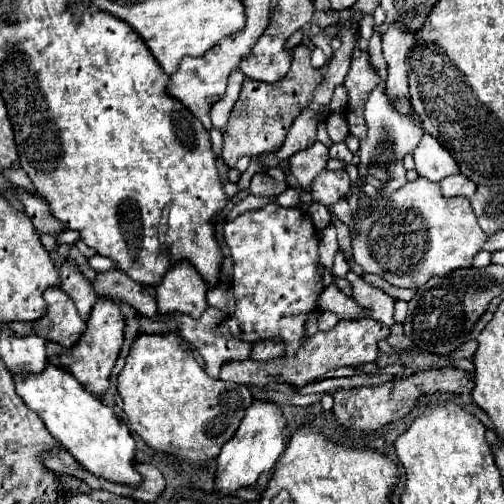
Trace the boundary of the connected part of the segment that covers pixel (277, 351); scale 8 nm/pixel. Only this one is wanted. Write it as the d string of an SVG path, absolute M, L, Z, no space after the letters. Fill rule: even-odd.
M271 340L271 342L257 342L253 344L251 348L251 360L259 360L259 362L267 362L267 360L273 360L273 358L279 358L283 356L281 352L285 352L285 346L281 346L279 342Z

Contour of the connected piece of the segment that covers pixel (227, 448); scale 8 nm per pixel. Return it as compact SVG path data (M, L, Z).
M253 402L251 408L247 408L245 418L241 420L239 430L235 436L221 448L221 454L217 458L217 476L215 476L215 488L221 494L231 494L239 488L253 486L257 478L263 472L269 472L279 456L285 450L285 416L273 402Z

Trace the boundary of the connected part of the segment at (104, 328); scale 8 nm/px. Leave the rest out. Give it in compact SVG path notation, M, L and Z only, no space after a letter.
M99 298L97 304L93 306L93 312L91 312L91 318L87 322L85 334L81 336L81 340L71 350L65 350L59 344L47 342L49 364L67 370L69 374L73 374L79 380L79 384L85 390L89 390L95 396L101 396L101 394L105 394L109 390L111 370L115 366L115 360L117 360L121 344L123 344L123 328L125 328L125 320L123 320L123 316L119 312L119 306L115 302L111 302L111 300Z

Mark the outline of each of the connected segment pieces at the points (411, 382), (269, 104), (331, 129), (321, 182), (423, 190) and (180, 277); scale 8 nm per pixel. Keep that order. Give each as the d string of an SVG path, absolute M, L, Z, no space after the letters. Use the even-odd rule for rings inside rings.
M443 368L443 370L425 370L425 372L417 372L405 380L391 380L387 384L381 386L373 386L373 388L351 388L351 390L337 390L333 394L335 398L335 406L333 406L333 414L335 418L349 430L353 432L375 432L381 426L395 422L403 416L407 416L419 402L421 396L431 396L437 392L447 392L447 394L465 394L473 388L473 378L469 380L469 376L463 370L455 370L455 368Z
M299 44L293 50L293 62L287 72L287 78L283 78L277 84L265 84L257 80L245 80L241 88L241 96L235 102L229 122L223 130L223 152L221 158L229 168L235 168L237 160L241 156L259 156L277 152L281 144L285 142L285 136L293 124L293 120L301 114L301 110L311 102L315 86L323 80L321 70L311 66L311 50L303 44Z
M332 112L325 122L325 128L333 143L344 142L349 135L348 123L343 113Z
M323 170L311 184L311 196L323 206L335 204L349 190L351 182L345 170Z
M425 178L407 182L403 188L391 194L383 210L367 216L355 226L355 230L351 230L351 246L353 246L355 262L367 274L377 274L397 288L421 288L433 276L443 278L443 276L449 276L453 270L469 268L485 240L487 236L479 228L469 200L443 198L439 192L439 184Z
M187 262L175 264L165 280L157 286L157 310L159 314L189 314L201 316L207 304L207 284Z

